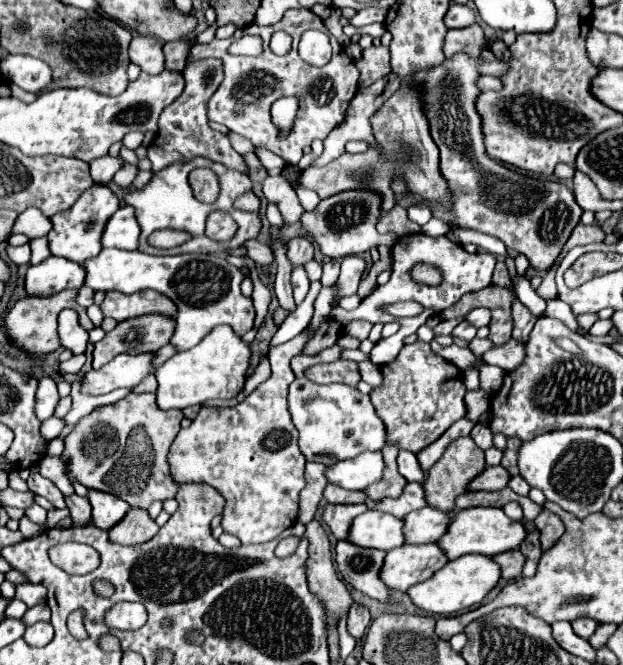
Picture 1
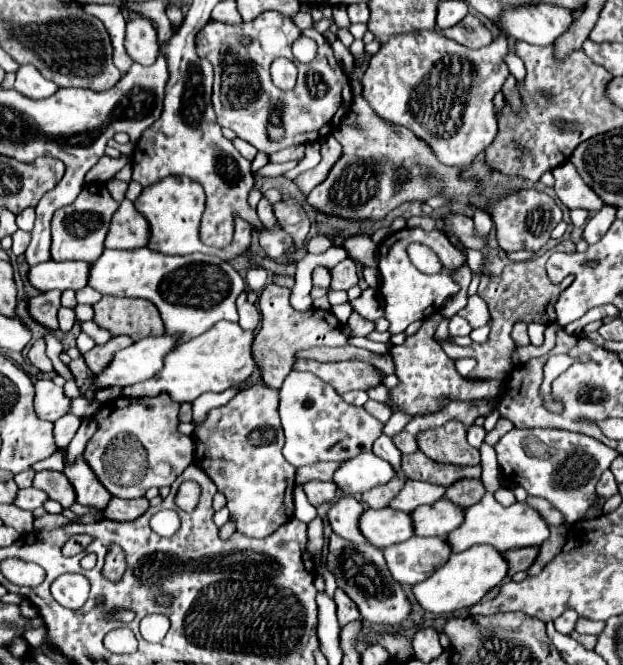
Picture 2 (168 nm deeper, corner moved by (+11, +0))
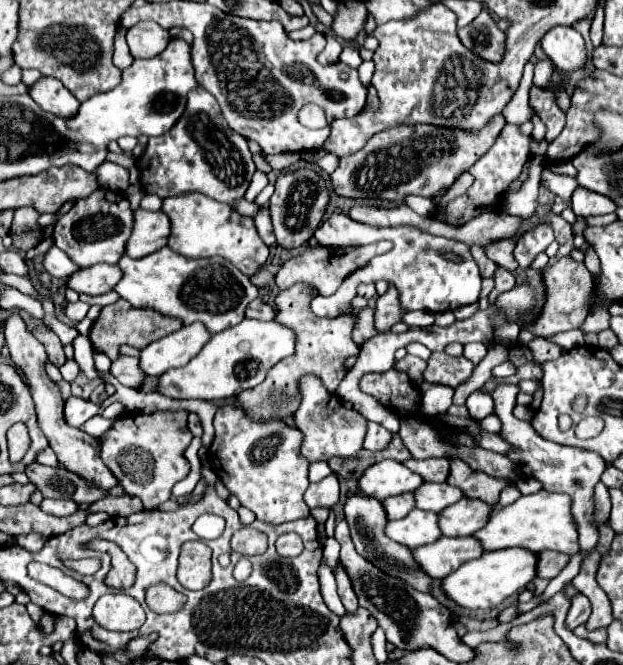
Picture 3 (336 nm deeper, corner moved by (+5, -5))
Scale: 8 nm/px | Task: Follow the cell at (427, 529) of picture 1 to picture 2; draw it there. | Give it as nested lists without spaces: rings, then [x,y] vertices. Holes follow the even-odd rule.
[[[445,497],[433,505],[421,505],[411,511],[413,529],[419,537],[445,537],[449,531],[457,529],[463,521],[463,509],[447,501]]]

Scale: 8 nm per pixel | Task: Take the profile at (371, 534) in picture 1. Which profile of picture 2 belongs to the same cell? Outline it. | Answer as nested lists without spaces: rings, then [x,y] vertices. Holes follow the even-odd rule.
[[[389,507],[365,509],[359,519],[359,531],[377,549],[385,549],[413,537],[409,513],[401,513]]]

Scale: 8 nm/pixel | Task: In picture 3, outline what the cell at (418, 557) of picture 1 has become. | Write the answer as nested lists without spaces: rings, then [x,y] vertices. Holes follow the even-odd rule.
[[[445,536],[439,538],[439,542],[433,542],[431,546],[419,546],[419,550],[413,550],[415,560],[423,566],[423,570],[431,578],[445,578],[467,560],[479,558],[483,552],[485,550],[481,542],[473,536],[465,536],[465,538]]]

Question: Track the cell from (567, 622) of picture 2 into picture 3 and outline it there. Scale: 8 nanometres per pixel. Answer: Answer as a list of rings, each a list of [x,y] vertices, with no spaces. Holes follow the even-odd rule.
[[[581,592],[575,594],[571,598],[571,608],[569,608],[569,614],[567,614],[567,626],[571,630],[575,630],[579,624],[587,622],[589,614],[591,614],[591,602],[587,600],[587,596],[581,594]]]

